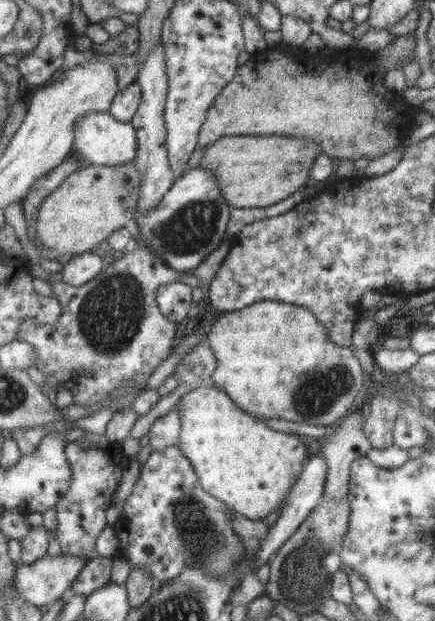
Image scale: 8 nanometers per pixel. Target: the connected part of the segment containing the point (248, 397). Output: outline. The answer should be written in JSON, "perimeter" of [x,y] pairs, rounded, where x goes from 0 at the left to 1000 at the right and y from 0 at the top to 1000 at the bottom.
{"perimeter":[[[605,483],[554,499],[513,502],[483,527],[471,549],[497,588],[483,609],[485,622],[517,631],[545,655],[582,671],[761,689],[825,647],[839,620],[830,591],[811,568],[800,559],[768,556],[720,504],[687,491]]]}

